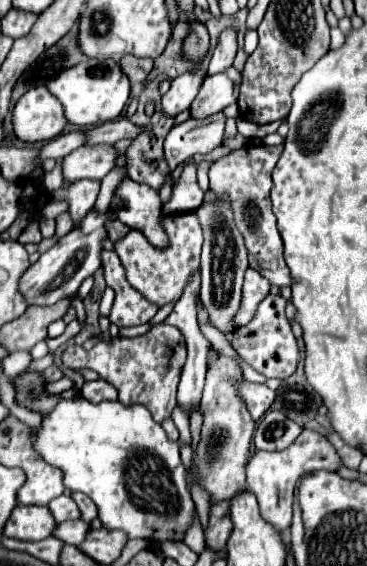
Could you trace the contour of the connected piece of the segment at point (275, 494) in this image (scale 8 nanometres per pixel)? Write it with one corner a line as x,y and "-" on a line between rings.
304,430
294,444
280,452
262,452
258,450
246,464
246,474
248,474
248,490
258,498
260,504
260,514
262,518
272,524
278,532
284,532
290,528
292,520
292,500
294,500
294,488
296,482
300,480
302,474
312,472
312,470
328,470
328,472
338,472
342,466
342,460
336,452
336,448
328,442
326,436

